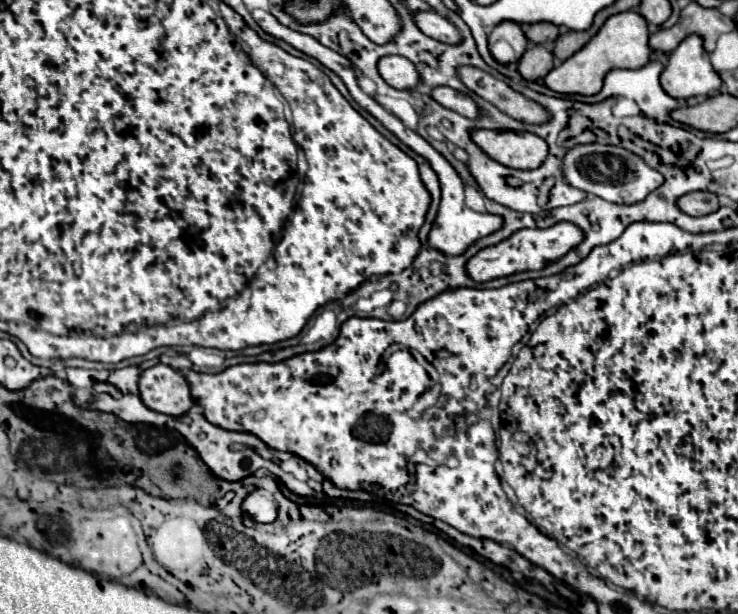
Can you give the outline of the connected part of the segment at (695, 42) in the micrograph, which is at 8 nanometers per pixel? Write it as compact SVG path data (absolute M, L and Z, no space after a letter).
M698 35L686 37L670 55L668 63L660 73L662 89L674 99L690 99L690 97L706 97L708 93L716 93L720 89L720 77L714 71L708 53L702 47L702 39Z

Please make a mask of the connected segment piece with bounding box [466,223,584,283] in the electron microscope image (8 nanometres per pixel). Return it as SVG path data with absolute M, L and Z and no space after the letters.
M556 223L548 229L520 229L512 233L508 239L500 241L498 245L484 247L476 255L472 255L466 261L466 273L474 281L484 283L484 281L506 277L520 271L538 271L548 263L564 257L572 247L576 247L576 243L580 243L582 237L584 235L580 235L580 227L576 227L574 223Z

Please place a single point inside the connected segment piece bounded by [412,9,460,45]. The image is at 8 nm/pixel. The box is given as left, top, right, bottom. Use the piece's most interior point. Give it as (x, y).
(430, 23)

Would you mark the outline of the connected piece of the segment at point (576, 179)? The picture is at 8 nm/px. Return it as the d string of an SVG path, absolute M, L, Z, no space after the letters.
M586 143L586 145L576 145L568 149L562 157L562 175L564 181L580 191L598 195L610 203L624 203L632 205L642 201L650 191L660 187L664 183L664 177L650 169L638 155L614 147L614 145L600 145L600 143Z

